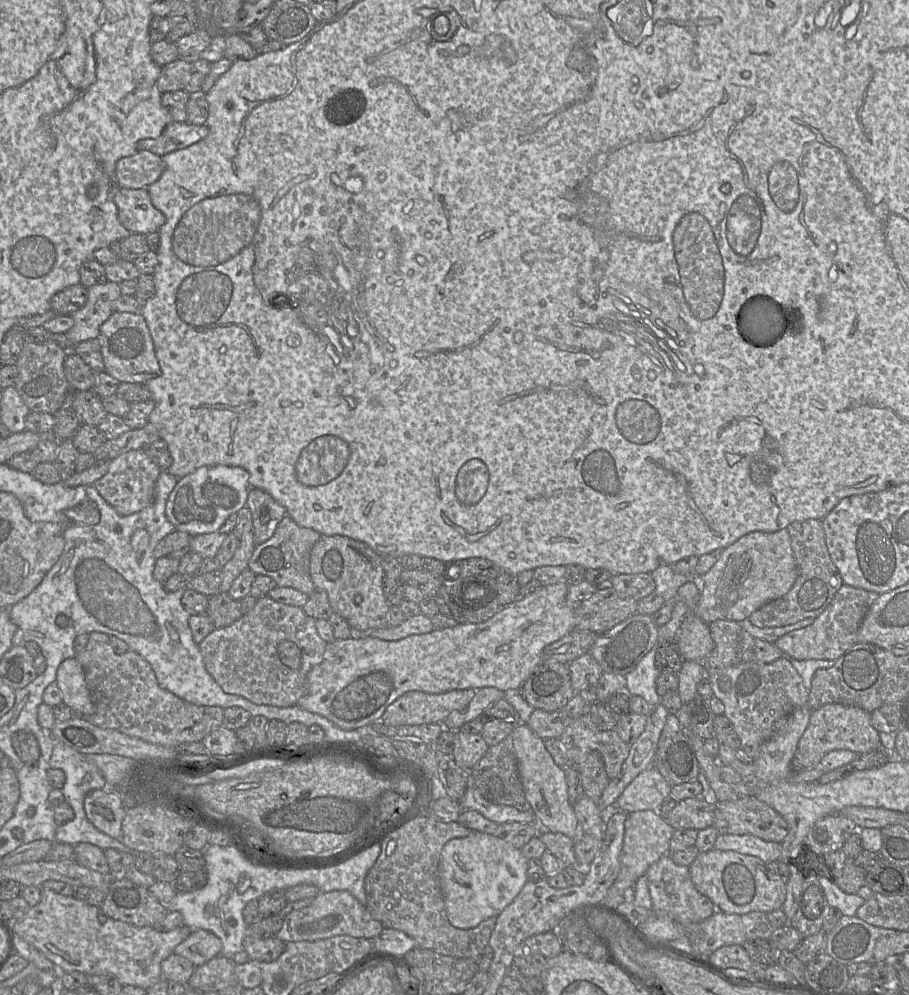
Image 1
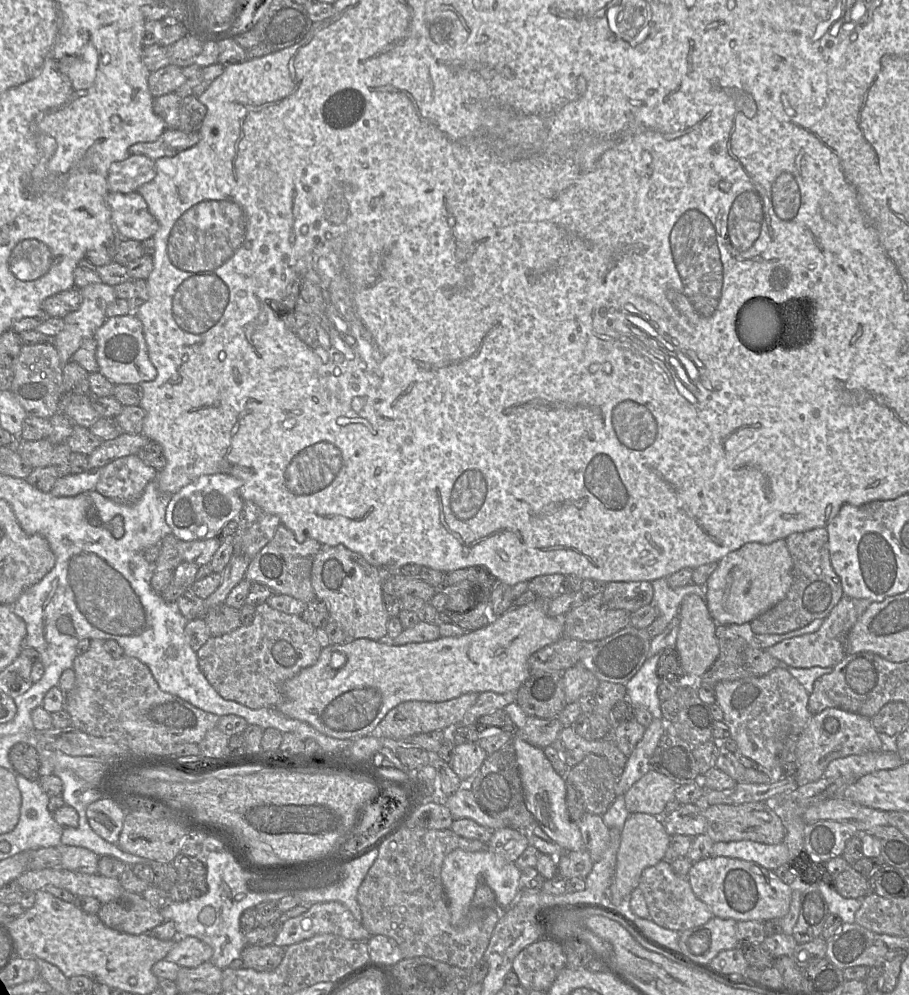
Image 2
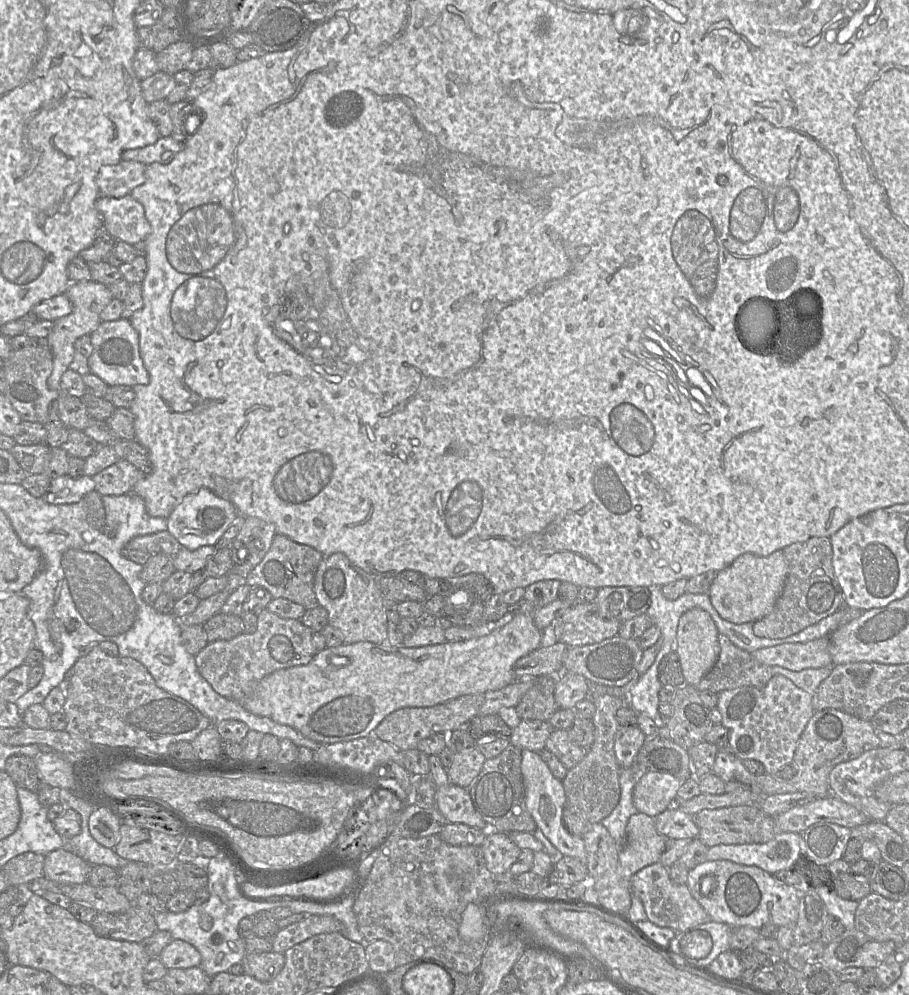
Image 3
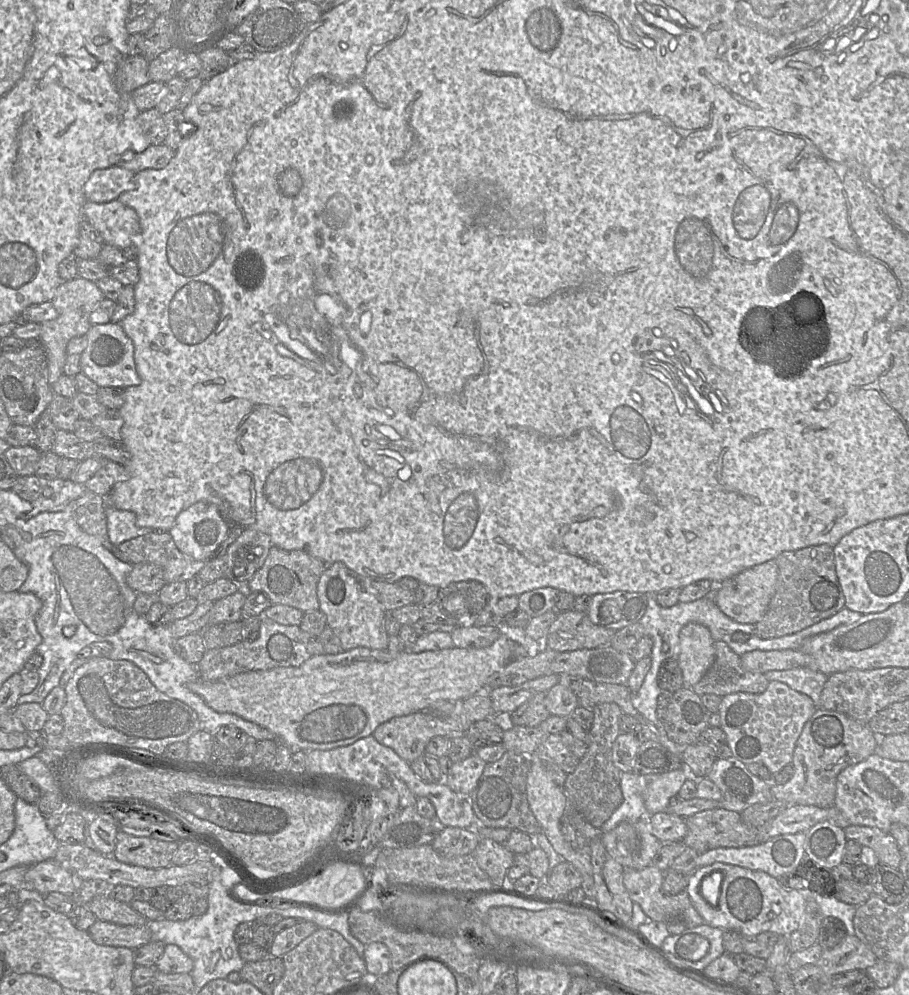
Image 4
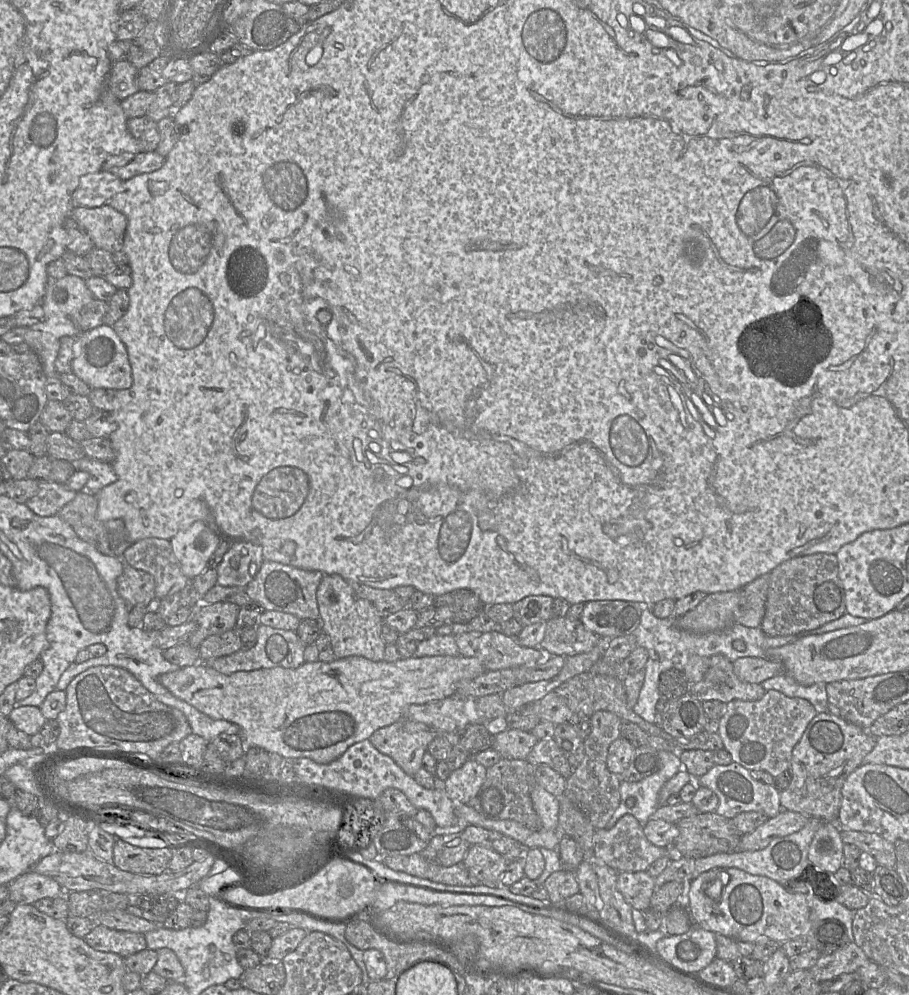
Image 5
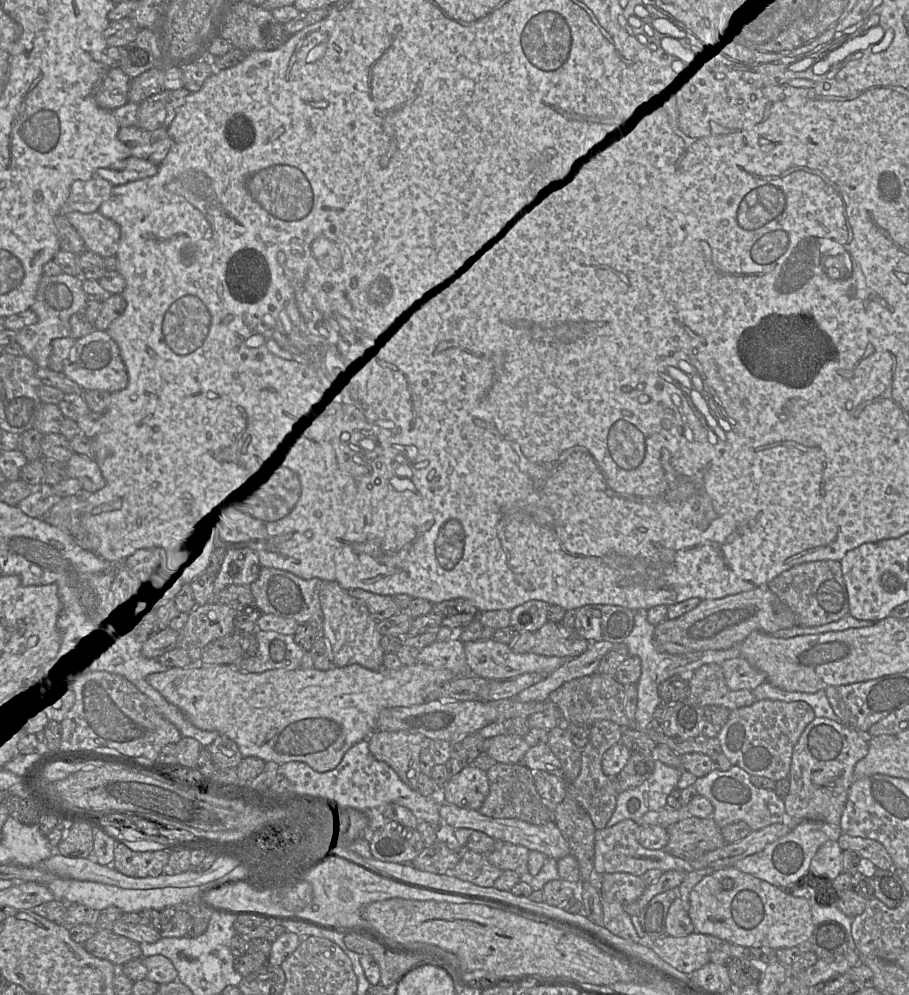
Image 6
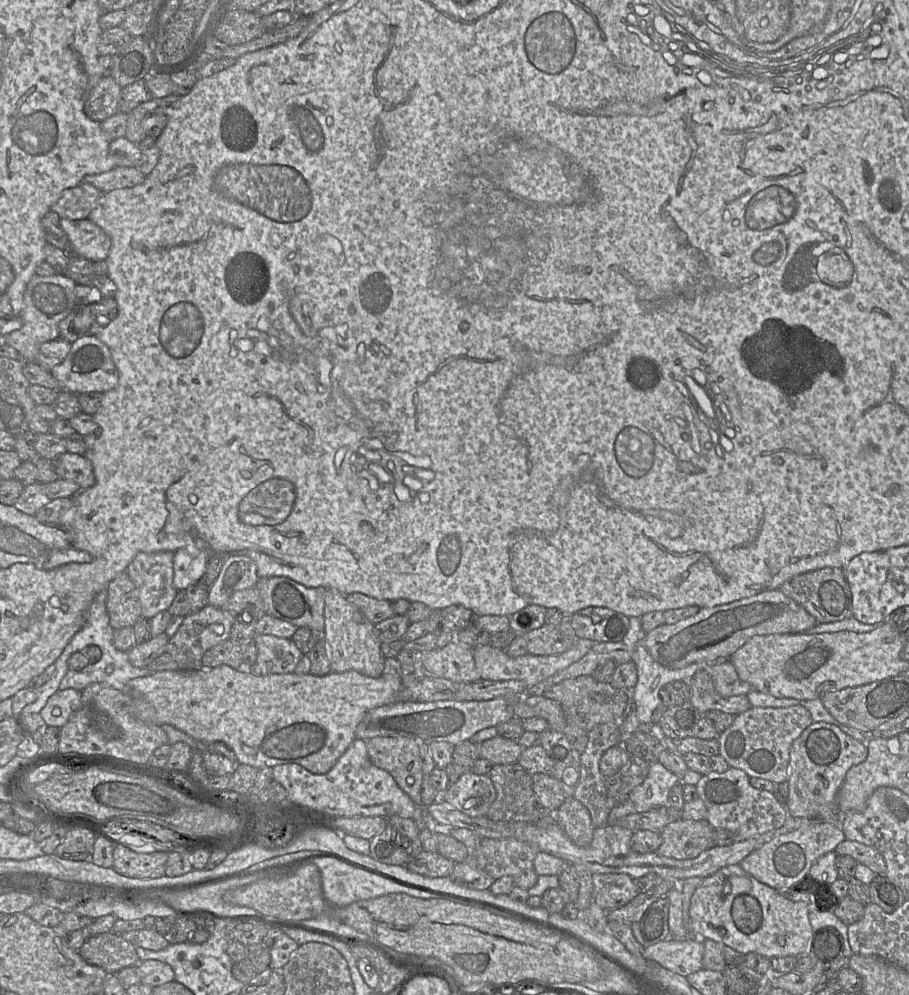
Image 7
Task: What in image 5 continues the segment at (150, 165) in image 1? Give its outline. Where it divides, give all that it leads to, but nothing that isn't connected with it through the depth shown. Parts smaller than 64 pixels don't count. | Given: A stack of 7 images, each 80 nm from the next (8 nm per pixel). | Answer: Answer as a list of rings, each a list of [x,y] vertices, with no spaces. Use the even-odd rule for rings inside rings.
[[[108,171],[87,174],[80,178],[72,196],[72,204],[74,208],[96,208],[107,204],[120,191],[123,182]]]

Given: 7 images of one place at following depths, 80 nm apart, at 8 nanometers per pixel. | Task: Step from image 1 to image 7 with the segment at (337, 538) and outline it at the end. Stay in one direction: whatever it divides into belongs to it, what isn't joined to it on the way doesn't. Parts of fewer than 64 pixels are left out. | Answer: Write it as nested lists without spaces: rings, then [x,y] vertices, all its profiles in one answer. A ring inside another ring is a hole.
[[[326,589],[324,602],[324,631],[321,639],[328,646],[331,671],[354,670],[372,678],[381,676],[385,657],[381,652],[381,642],[374,634],[374,625],[336,589]]]

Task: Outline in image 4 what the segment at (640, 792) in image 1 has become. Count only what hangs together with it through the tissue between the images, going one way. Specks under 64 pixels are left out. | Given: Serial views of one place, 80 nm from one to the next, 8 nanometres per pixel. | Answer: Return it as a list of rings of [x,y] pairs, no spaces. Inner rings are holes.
[[[684,767],[667,773],[655,774],[655,779],[643,792],[643,801],[648,815],[666,811],[670,798],[678,795],[688,777],[689,774]]]

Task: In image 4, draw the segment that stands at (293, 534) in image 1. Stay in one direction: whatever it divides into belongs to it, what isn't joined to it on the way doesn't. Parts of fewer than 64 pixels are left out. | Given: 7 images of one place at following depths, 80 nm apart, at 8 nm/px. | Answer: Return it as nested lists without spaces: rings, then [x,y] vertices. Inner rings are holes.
[[[272,545],[263,566],[255,572],[245,586],[240,587],[244,588],[246,593],[257,591],[265,593],[271,605],[288,605],[306,613],[319,610],[317,584],[326,568],[326,563],[305,551],[287,551]]]

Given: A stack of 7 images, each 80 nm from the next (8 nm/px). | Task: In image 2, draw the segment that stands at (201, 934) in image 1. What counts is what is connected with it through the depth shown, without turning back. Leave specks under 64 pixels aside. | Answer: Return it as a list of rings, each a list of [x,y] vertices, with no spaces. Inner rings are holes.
[[[176,937],[174,946],[165,959],[172,961],[184,968],[197,967],[211,959],[213,949],[198,938]]]

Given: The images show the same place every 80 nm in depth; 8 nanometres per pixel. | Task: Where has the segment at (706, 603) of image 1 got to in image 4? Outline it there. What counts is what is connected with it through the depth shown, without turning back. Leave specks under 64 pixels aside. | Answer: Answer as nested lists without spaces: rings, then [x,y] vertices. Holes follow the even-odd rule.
[[[775,559],[748,568],[736,576],[718,584],[713,594],[717,607],[729,618],[738,623],[756,624],[767,611],[775,591],[778,565]]]

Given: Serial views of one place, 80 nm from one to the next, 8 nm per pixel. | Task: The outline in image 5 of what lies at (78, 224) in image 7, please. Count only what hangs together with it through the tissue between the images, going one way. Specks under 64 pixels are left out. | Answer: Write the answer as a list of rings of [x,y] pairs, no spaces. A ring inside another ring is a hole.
[[[109,204],[96,208],[77,207],[70,216],[87,232],[94,248],[112,254],[123,250],[128,220]]]

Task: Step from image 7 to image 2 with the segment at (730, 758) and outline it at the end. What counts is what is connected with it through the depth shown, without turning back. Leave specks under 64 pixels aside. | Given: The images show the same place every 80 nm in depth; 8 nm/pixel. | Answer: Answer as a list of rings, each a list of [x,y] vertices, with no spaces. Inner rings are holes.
[[[776,667],[761,677],[748,677],[734,681],[724,681],[714,686],[716,703],[724,713],[724,722],[729,727],[731,738],[735,740],[740,753],[756,762],[762,771],[775,779],[785,778],[780,767],[780,753],[788,738],[798,737],[806,728],[811,713],[808,710],[809,694],[799,681],[786,669]]]

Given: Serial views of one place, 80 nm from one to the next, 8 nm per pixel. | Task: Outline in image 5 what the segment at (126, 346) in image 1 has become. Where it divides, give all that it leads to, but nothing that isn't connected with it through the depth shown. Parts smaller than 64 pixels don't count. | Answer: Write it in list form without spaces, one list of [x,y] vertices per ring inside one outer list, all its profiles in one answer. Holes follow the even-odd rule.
[[[102,324],[81,332],[80,345],[72,362],[72,373],[91,388],[122,390],[132,386],[132,370],[124,343],[112,326]]]

